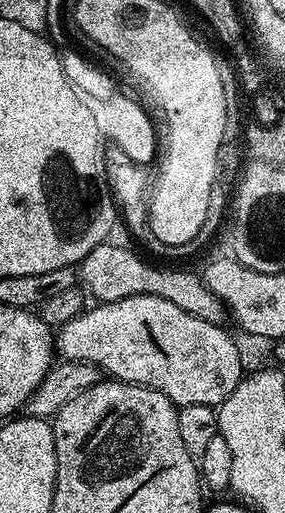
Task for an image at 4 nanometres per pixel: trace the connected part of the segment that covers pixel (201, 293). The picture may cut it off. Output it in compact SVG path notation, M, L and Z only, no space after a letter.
M103 243L97 245L80 262L80 285L95 302L119 301L132 295L156 295L176 303L180 311L204 319L204 323L225 326L228 321L228 310L225 303L208 288L205 280L186 269L157 269L146 261L141 261L130 249L122 245Z

